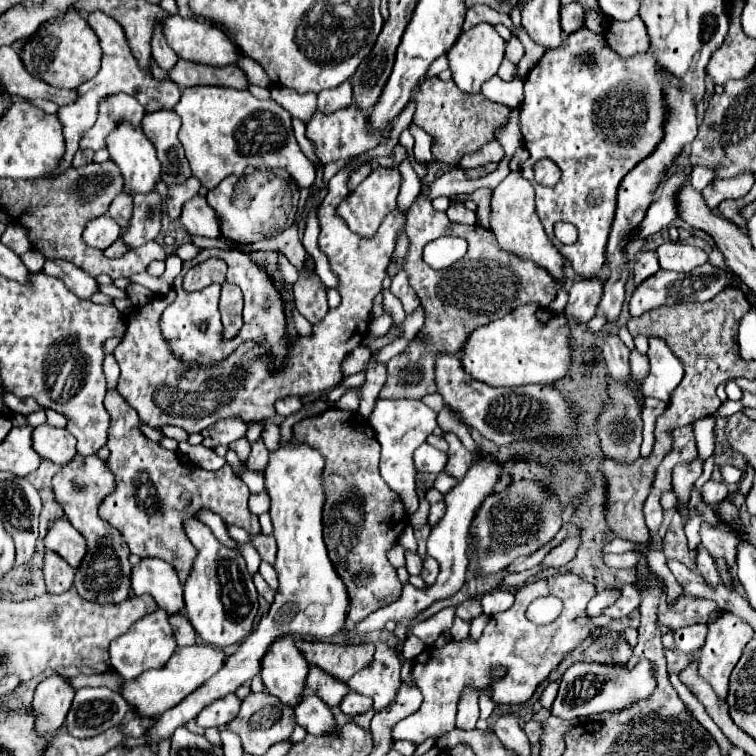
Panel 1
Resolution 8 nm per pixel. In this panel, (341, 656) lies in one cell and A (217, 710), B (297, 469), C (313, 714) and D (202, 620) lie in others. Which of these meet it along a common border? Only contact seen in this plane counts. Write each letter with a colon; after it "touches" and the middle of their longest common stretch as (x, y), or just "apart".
A: apart
B: touches (307, 638)
C: apart
D: apart

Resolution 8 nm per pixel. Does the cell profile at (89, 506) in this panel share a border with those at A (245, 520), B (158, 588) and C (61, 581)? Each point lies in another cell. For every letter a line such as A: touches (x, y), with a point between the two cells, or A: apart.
A: touches (107, 521)
B: touches (129, 579)
C: touches (73, 577)

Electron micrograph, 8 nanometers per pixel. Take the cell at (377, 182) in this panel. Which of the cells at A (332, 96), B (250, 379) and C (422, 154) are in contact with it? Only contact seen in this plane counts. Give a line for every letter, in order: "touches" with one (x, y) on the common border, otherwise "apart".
A: apart
B: touches (348, 226)
C: apart

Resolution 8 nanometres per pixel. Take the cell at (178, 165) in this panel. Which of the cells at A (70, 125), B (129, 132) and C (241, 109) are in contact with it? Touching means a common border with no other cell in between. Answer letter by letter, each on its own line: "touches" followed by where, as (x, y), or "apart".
A: touches (160, 109)
B: touches (155, 149)
C: touches (181, 143)

